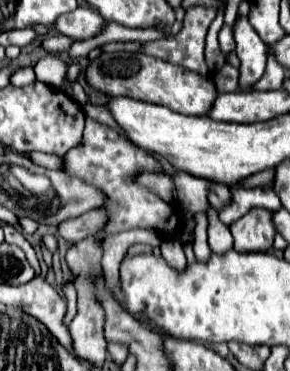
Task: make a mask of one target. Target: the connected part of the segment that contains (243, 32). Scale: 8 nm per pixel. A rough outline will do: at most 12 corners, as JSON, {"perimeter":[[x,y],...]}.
{"perimeter":[[247,19],[235,29],[239,89],[251,91],[267,63],[267,45]]}

